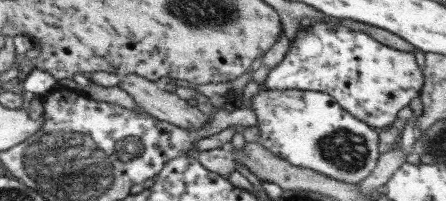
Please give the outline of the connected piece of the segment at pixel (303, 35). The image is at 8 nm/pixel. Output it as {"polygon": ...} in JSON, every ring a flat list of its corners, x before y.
{"polygon":[[322,20,307,28,299,27,284,59,270,70,264,84,273,90,308,90,331,95,353,117,381,130,399,124,398,112,419,96,423,81,423,70,413,53,392,49,392,46,384,45,367,33,353,30,344,24]]}

